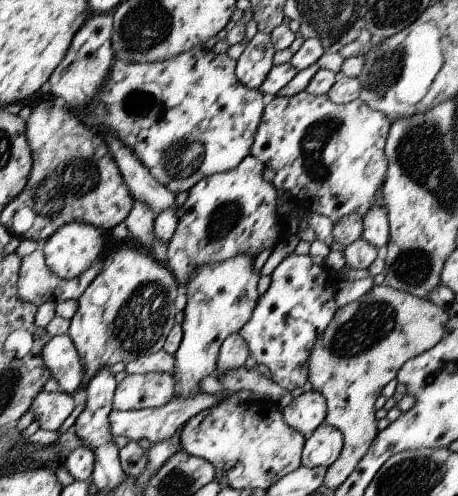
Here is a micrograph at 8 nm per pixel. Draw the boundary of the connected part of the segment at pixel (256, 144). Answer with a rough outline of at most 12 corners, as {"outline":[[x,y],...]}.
{"outline":[[308,91],[264,107],[250,152],[295,205],[362,217],[388,116]]}

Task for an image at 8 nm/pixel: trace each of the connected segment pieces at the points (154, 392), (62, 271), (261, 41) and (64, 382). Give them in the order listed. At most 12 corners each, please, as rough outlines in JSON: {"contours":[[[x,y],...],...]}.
{"contours":[[[168,372],[127,374],[112,410],[156,408],[176,396]],[[60,226],[41,245],[66,280],[104,256],[104,230]],[[257,32],[237,60],[236,78],[260,88],[275,65],[271,35]],[[69,335],[51,337],[40,356],[60,391],[82,398],[84,364]]]}

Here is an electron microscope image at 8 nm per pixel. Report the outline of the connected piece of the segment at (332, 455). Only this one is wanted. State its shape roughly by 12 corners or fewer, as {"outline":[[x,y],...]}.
{"outline":[[322,422],[305,440],[305,467],[328,468],[343,447],[342,433]]}

